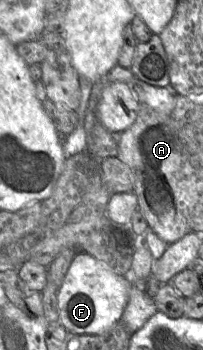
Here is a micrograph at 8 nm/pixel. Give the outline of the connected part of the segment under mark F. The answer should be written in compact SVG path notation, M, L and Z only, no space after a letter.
M78 251L57 292L61 325L69 334L106 333L121 321L132 287L125 275L115 273L105 263L83 251Z

